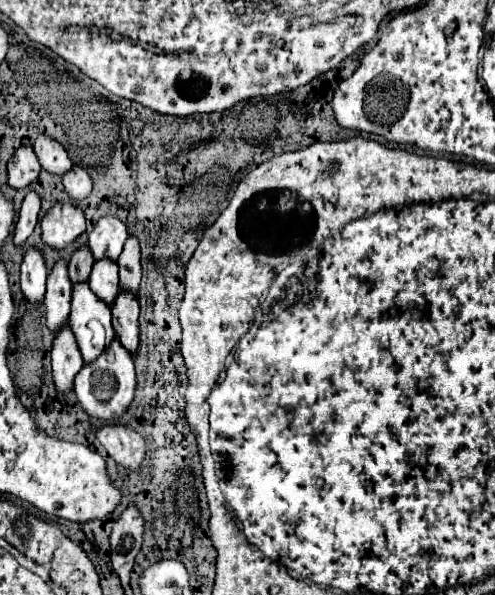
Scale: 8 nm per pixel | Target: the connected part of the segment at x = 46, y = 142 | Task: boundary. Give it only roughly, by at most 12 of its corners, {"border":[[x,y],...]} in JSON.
{"border":[[40,135],[34,143],[42,169],[64,175],[72,169],[64,147]]}

